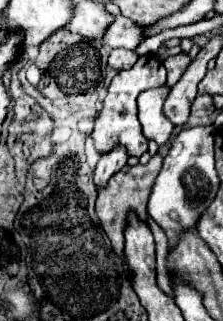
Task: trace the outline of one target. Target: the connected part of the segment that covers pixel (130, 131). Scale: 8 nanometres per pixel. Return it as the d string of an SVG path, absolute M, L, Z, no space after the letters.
M148 54L148 56L140 56L140 60L130 68L130 70L122 70L112 78L112 84L108 88L108 96L104 98L104 108L100 110L98 118L96 118L96 126L92 132L94 138L94 146L98 154L106 154L110 150L116 148L116 138L118 138L118 146L124 146L128 156L142 156L148 150L148 140L142 136L140 130L140 122L138 122L138 110L136 110L136 98L140 92L148 90L148 88L158 88L166 84L166 70L162 60L158 60L156 56Z

